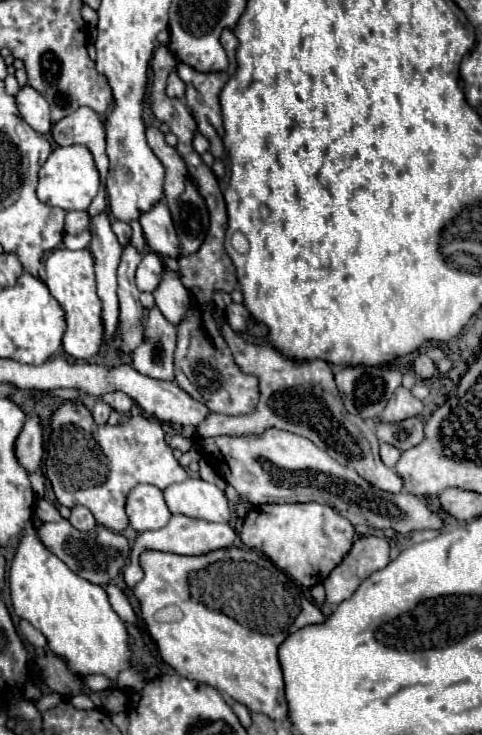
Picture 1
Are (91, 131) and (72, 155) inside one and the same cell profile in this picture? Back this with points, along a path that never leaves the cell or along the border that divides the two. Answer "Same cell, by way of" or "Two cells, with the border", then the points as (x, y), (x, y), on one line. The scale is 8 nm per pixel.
Two cells, with the border (54, 146), (66, 147), (81, 144), (86, 146), (92, 153), (92, 158), (99, 172), (100, 189), (94, 201), (90, 204), (88, 211)

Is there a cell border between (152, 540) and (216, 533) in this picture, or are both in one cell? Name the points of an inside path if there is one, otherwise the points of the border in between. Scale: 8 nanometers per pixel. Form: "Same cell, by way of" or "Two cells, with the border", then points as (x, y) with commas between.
Same cell, by way of (209, 532)

